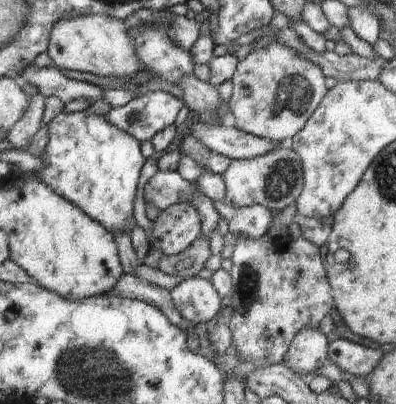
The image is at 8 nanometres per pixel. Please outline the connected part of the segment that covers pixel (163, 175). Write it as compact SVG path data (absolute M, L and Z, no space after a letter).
M158 170L144 188L144 200L160 210L182 202L192 203L192 183L184 180L177 171Z

